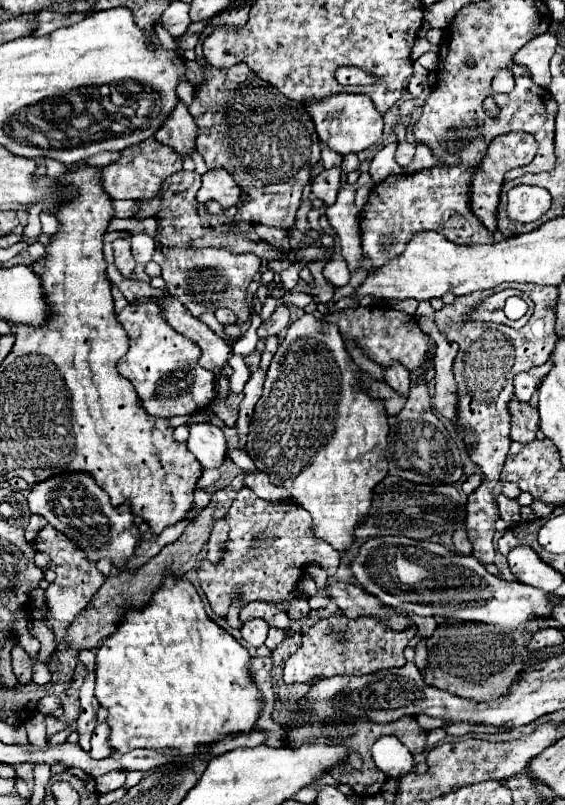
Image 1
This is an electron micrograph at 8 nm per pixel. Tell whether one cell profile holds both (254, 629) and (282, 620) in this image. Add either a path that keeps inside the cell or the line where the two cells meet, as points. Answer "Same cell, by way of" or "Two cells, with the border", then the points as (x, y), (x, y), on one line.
Two cells, with the border (242, 623), (248, 622), (253, 618), (263, 618), (263, 620), (265, 620), (265, 622), (267, 622), (267, 624), (270, 626)

